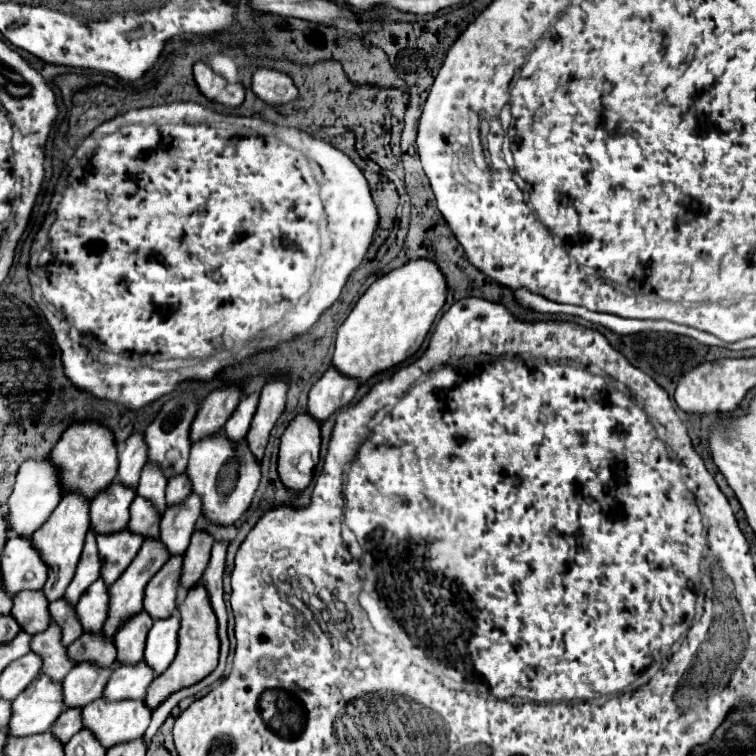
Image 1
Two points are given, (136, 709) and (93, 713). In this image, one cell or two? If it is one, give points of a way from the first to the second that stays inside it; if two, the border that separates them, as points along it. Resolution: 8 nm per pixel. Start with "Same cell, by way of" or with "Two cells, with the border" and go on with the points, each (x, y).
Same cell, by way of (136, 704), (104, 722)

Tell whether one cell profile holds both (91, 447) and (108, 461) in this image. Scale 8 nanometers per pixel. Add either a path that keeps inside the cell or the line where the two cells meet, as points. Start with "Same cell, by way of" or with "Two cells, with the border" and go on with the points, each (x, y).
Same cell, by way of (99, 454)

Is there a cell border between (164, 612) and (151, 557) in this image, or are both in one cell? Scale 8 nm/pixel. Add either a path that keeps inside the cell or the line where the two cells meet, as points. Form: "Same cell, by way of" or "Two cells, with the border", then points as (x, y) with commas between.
Two cells, with the border (143, 609), (144, 592), (148, 582), (166, 564), (171, 555)

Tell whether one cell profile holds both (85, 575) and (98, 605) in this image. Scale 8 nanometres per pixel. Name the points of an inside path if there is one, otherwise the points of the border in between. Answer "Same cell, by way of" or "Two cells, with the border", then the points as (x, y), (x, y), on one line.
Two cells, with the border (76, 605), (83, 596), (83, 593), (101, 577)

